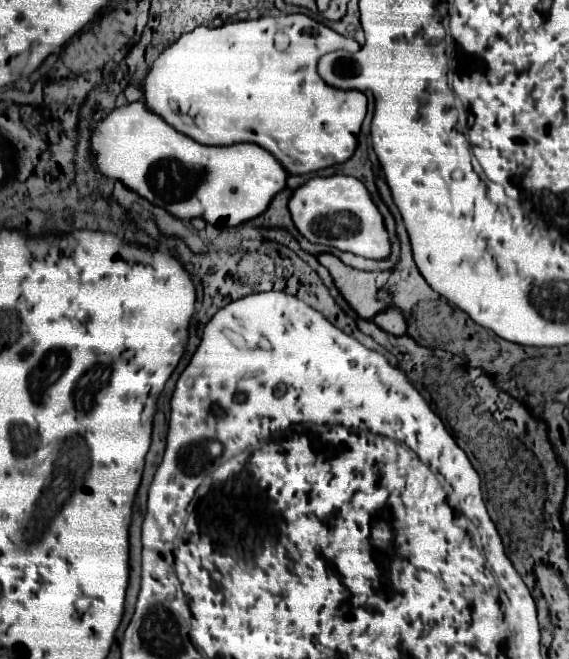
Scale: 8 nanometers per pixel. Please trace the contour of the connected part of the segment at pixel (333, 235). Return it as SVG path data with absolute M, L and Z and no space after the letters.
M348 175L312 177L292 193L288 209L296 229L310 243L350 251L354 255L362 255L368 259L382 259L388 257L390 253L390 241L382 215L372 203L366 187L356 177Z

